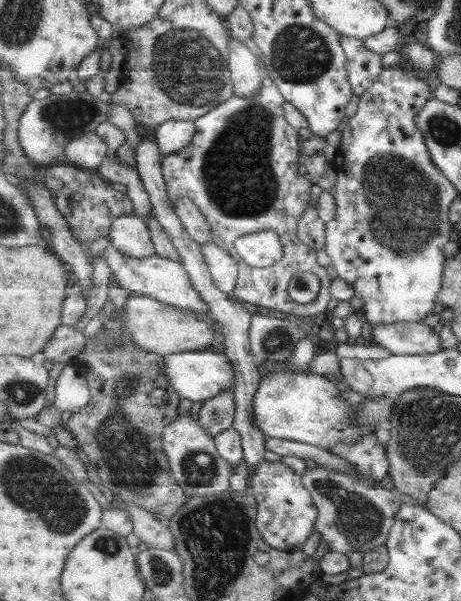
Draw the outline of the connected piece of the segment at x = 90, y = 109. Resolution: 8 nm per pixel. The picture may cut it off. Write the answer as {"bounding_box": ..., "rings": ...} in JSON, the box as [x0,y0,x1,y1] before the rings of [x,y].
{"bounding_box":[18,88,112,170],"rings":[[[87,88],[84,92],[72,91],[69,95],[51,94],[47,99],[34,99],[25,111],[25,115],[21,117],[18,136],[23,151],[40,170],[64,162],[66,155],[63,147],[72,139],[94,132],[102,124],[107,124],[111,104],[112,101],[97,99]]]}

